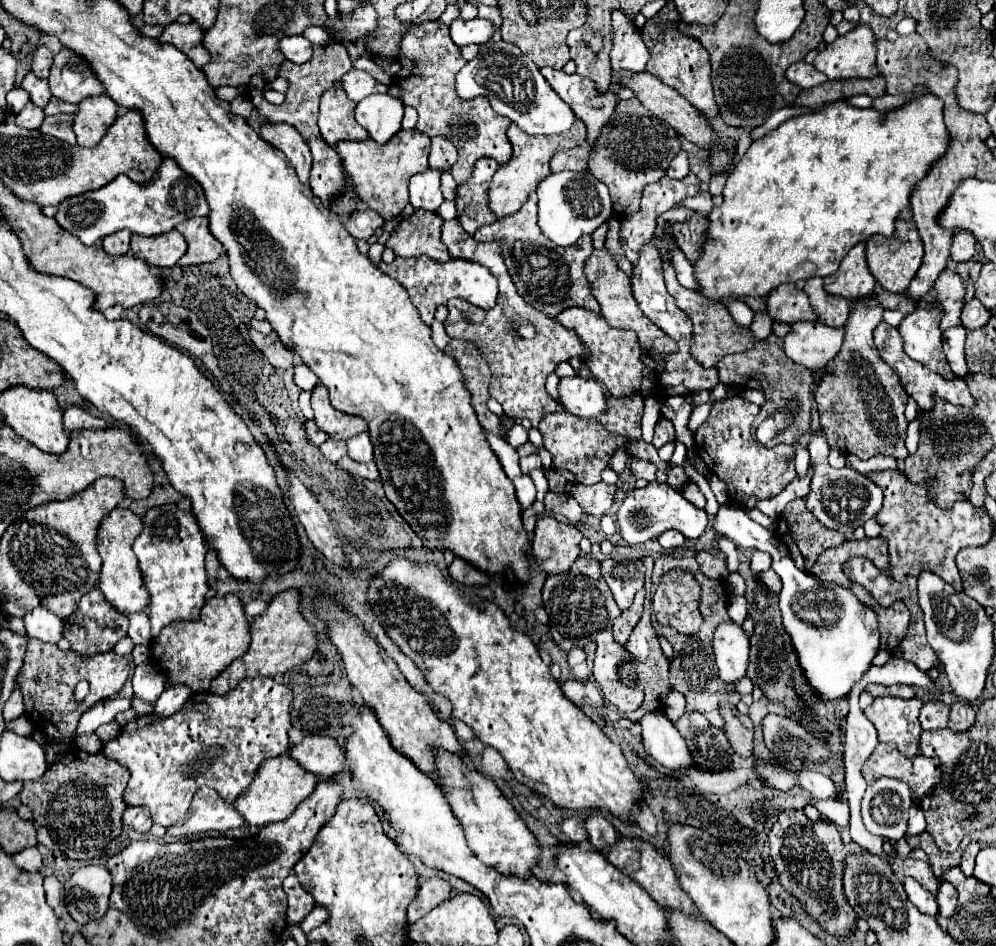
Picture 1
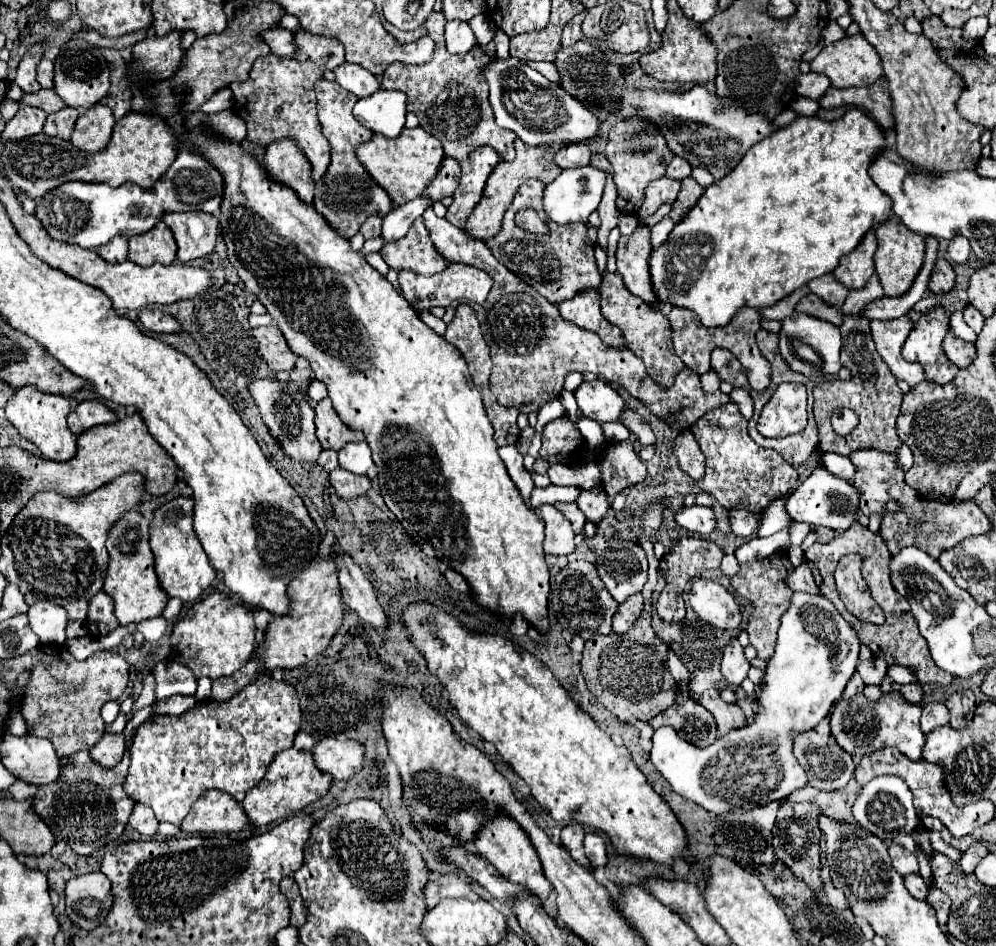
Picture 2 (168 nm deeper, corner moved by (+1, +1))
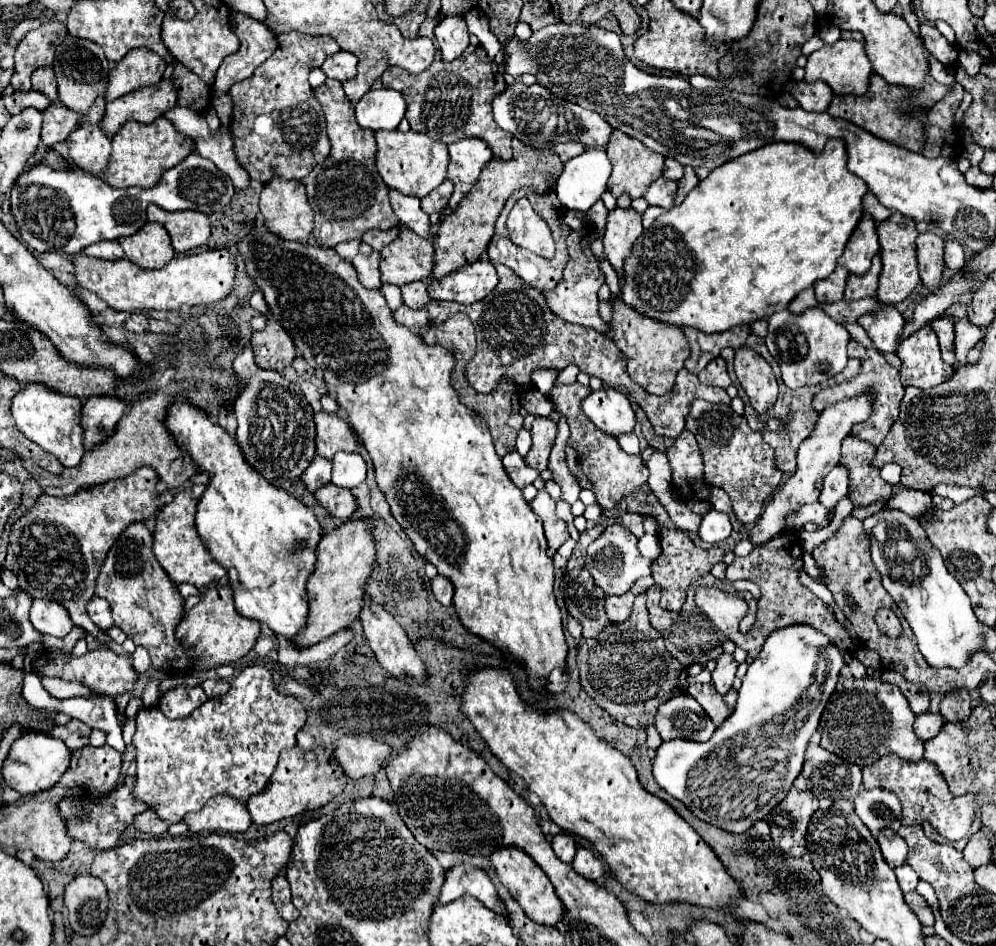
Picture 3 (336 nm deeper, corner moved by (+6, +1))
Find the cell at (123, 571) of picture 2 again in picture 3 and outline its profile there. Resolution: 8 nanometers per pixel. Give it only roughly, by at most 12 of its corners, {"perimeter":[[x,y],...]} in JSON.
{"perimeter":[[145,522],[107,552],[95,596],[155,670],[191,664],[175,638],[183,598]]}

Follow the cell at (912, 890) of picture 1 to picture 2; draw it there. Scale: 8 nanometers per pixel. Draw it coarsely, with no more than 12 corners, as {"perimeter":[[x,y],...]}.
{"perimeter":[[920,874],[904,876],[904,886],[918,900],[928,888]]}

